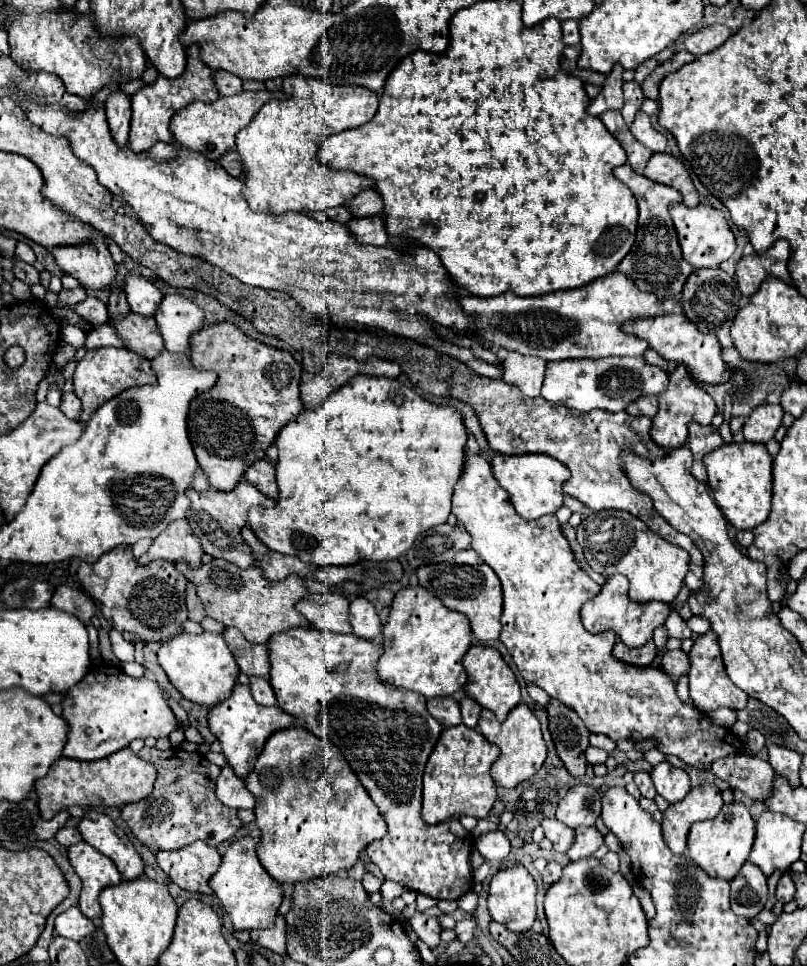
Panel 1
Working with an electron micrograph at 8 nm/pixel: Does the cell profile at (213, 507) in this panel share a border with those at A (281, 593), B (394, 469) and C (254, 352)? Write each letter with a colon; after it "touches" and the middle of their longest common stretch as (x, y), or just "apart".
A: touches (233, 563)
B: touches (258, 505)
C: touches (226, 490)

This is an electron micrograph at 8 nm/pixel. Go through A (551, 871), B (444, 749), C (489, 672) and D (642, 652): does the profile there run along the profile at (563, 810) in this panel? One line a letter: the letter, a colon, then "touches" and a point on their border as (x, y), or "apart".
A: apart
B: apart
C: apart
D: apart

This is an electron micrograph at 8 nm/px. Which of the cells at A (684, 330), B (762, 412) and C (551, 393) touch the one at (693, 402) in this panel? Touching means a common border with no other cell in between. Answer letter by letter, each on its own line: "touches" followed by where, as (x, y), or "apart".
A: touches (686, 369)
B: apart
C: touches (666, 385)

